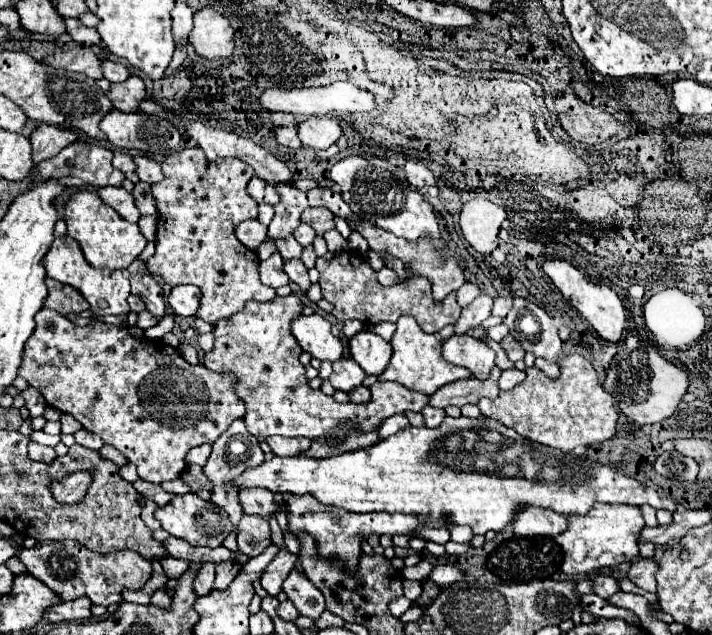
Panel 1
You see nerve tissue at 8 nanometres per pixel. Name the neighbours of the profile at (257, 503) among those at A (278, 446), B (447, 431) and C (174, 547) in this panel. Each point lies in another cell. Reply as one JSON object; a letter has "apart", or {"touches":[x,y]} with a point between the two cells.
{"A":"apart","B":{"touches":[257,487]},"C":"apart"}

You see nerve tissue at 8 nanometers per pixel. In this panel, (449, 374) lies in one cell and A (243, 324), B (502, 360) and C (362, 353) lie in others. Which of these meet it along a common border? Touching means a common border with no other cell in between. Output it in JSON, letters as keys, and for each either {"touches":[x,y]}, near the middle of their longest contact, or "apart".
{"A":{"touches":[405,386]},"B":"apart","C":{"touches":[389,360]}}

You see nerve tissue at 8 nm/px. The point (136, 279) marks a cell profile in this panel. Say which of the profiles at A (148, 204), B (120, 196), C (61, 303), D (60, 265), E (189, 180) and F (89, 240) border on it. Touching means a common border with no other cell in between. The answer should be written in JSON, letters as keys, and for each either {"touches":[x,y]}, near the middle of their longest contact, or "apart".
{"A":"apart","B":"apart","C":"apart","D":{"touches":[129,281]},"E":{"touches":[152,273]},"F":{"touches":[131,262]}}

